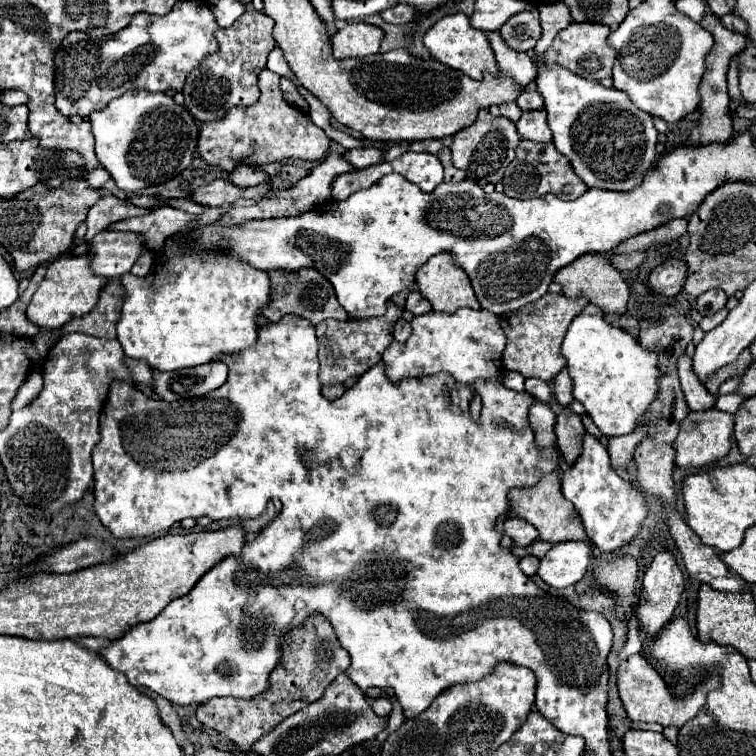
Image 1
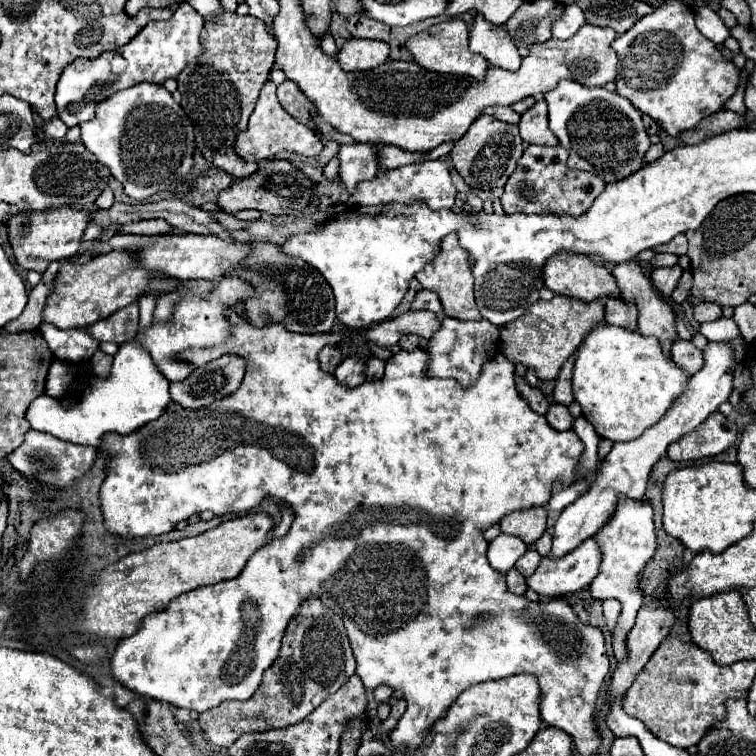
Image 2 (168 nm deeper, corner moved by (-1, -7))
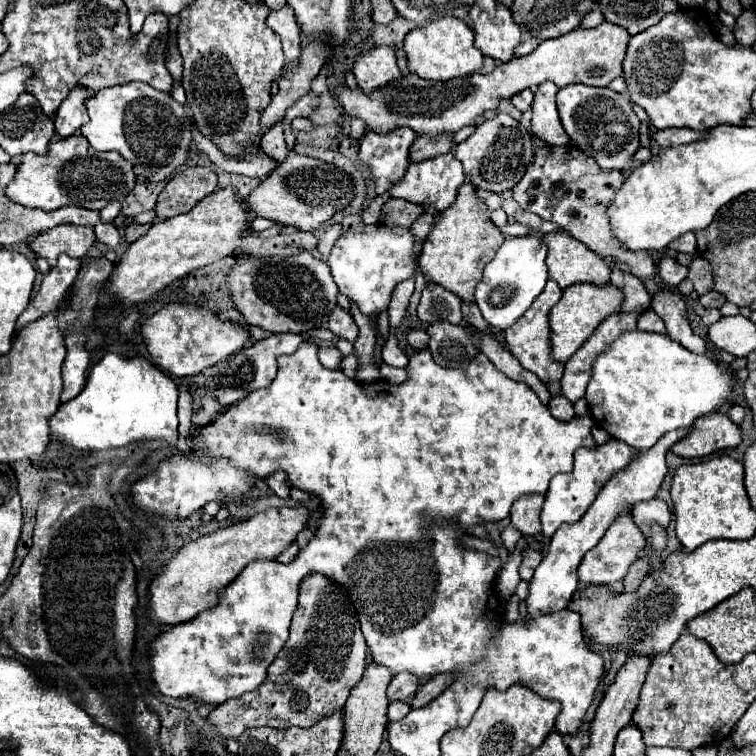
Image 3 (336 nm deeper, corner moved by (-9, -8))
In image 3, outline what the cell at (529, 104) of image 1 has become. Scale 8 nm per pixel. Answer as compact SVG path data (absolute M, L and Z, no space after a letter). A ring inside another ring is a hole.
M526 90L526 92L518 92L518 96L514 96L514 100L510 100L520 112L526 112L530 106L532 106L532 90Z

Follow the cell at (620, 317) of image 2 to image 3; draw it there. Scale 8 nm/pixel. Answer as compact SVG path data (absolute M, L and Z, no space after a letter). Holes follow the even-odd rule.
M612 264L610 284L618 286L624 292L622 312L632 312L636 308L650 308L650 294L646 292L642 280L638 280L634 274L622 272L616 264Z

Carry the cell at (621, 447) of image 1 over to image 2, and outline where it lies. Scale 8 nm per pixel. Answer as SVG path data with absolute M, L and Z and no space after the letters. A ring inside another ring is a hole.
M708 343L704 349L704 367L690 377L690 383L686 385L686 391L674 401L674 407L666 411L666 415L654 423L654 427L648 427L642 437L630 441L630 443L614 443L612 451L602 459L596 479L590 485L590 489L580 495L572 505L568 505L562 515L558 517L554 525L554 543L552 543L552 557L562 557L570 553L574 547L578 547L582 541L590 539L610 517L614 511L620 495L630 499L642 499L648 483L648 475L652 465L666 453L666 447L674 441L678 441L682 435L696 429L710 413L718 409L720 403L728 401L732 393L732 371L736 367L734 359L734 343Z

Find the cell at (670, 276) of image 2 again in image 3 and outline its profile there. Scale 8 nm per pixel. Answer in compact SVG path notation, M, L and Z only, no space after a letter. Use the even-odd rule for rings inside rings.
M664 256L660 260L660 264L658 264L658 274L660 274L660 278L662 278L664 284L676 288L688 276L688 268L682 266L682 264L678 264L676 258Z

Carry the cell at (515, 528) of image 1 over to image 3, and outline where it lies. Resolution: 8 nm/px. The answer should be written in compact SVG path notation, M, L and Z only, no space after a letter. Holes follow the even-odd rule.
M544 494L522 496L512 504L510 522L516 526L524 536L540 534L540 508L544 504Z

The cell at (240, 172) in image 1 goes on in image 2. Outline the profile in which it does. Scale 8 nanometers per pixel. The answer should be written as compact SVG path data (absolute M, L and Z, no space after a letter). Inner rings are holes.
M226 11L218 21L206 21L200 41L204 47L202 55L178 75L178 91L182 93L180 105L196 129L196 147L206 161L224 169L236 181L248 179L258 171L258 165L240 159L234 153L232 143L236 135L246 129L258 93L270 79L276 39L260 19Z

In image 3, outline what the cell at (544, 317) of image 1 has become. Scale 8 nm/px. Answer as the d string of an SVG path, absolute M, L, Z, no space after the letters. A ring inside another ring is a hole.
M580 282L580 284L564 288L560 302L550 310L554 360L566 362L590 338L590 334L598 328L598 324L606 316L620 312L620 304L622 304L622 290L614 288L614 284L598 286L598 284L590 284L590 282Z

